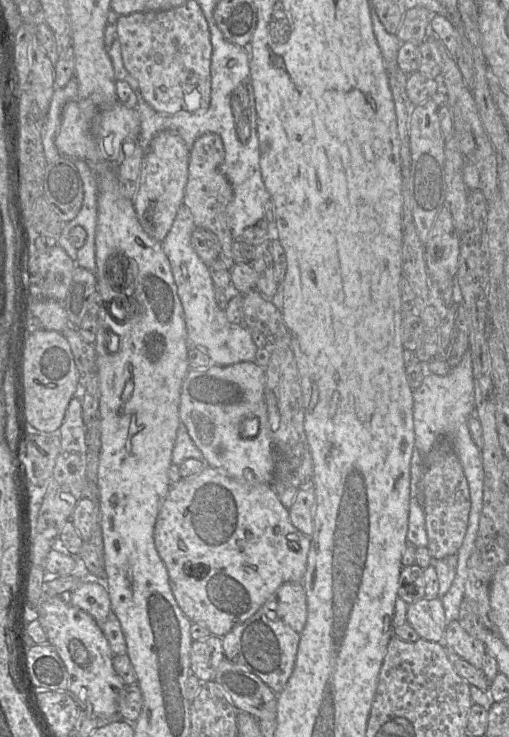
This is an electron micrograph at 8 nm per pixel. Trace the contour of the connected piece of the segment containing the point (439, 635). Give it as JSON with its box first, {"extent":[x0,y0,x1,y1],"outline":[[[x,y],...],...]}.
{"extent":[406,597,447,642],"outline":[[[423,597],[409,604],[406,621],[417,632],[419,638],[443,642],[447,621],[440,597]]]}

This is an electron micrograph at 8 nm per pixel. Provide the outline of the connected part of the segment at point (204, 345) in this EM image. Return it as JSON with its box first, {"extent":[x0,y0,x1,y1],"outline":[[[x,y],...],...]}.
{"extent":[162,205,257,366],"outline":[[[180,205],[172,227],[162,242],[167,256],[178,296],[181,301],[189,348],[203,350],[214,365],[229,366],[239,362],[255,362],[257,346],[250,330],[244,325],[231,324],[218,306],[209,267],[196,253],[191,243],[191,234],[196,225],[189,208]]]}

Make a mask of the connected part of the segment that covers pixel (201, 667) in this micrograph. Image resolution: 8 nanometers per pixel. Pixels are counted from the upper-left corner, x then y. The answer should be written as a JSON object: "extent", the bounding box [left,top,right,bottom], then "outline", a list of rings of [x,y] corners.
{"extent":[190,635,224,683],"outline":[[[211,635],[193,641],[190,652],[191,673],[202,683],[214,680],[216,670],[224,659],[222,637]]]}

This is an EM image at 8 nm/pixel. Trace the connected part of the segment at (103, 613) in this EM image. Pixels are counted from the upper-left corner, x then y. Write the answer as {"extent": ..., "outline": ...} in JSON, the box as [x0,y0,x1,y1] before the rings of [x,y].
{"extent":[65,580,112,623],"outline":[[[104,580],[81,582],[65,597],[70,604],[88,613],[97,623],[103,623],[112,612]]]}

